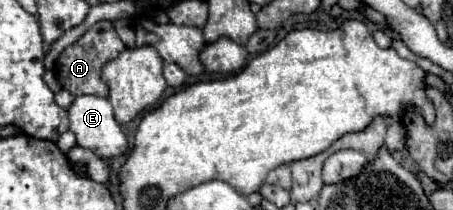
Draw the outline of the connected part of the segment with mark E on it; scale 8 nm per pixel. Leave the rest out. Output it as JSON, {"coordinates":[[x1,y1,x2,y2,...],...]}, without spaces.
{"coordinates":[[77,96,69,108,69,122,77,144,93,150,99,158,115,158,127,150,127,138,107,98]]}

